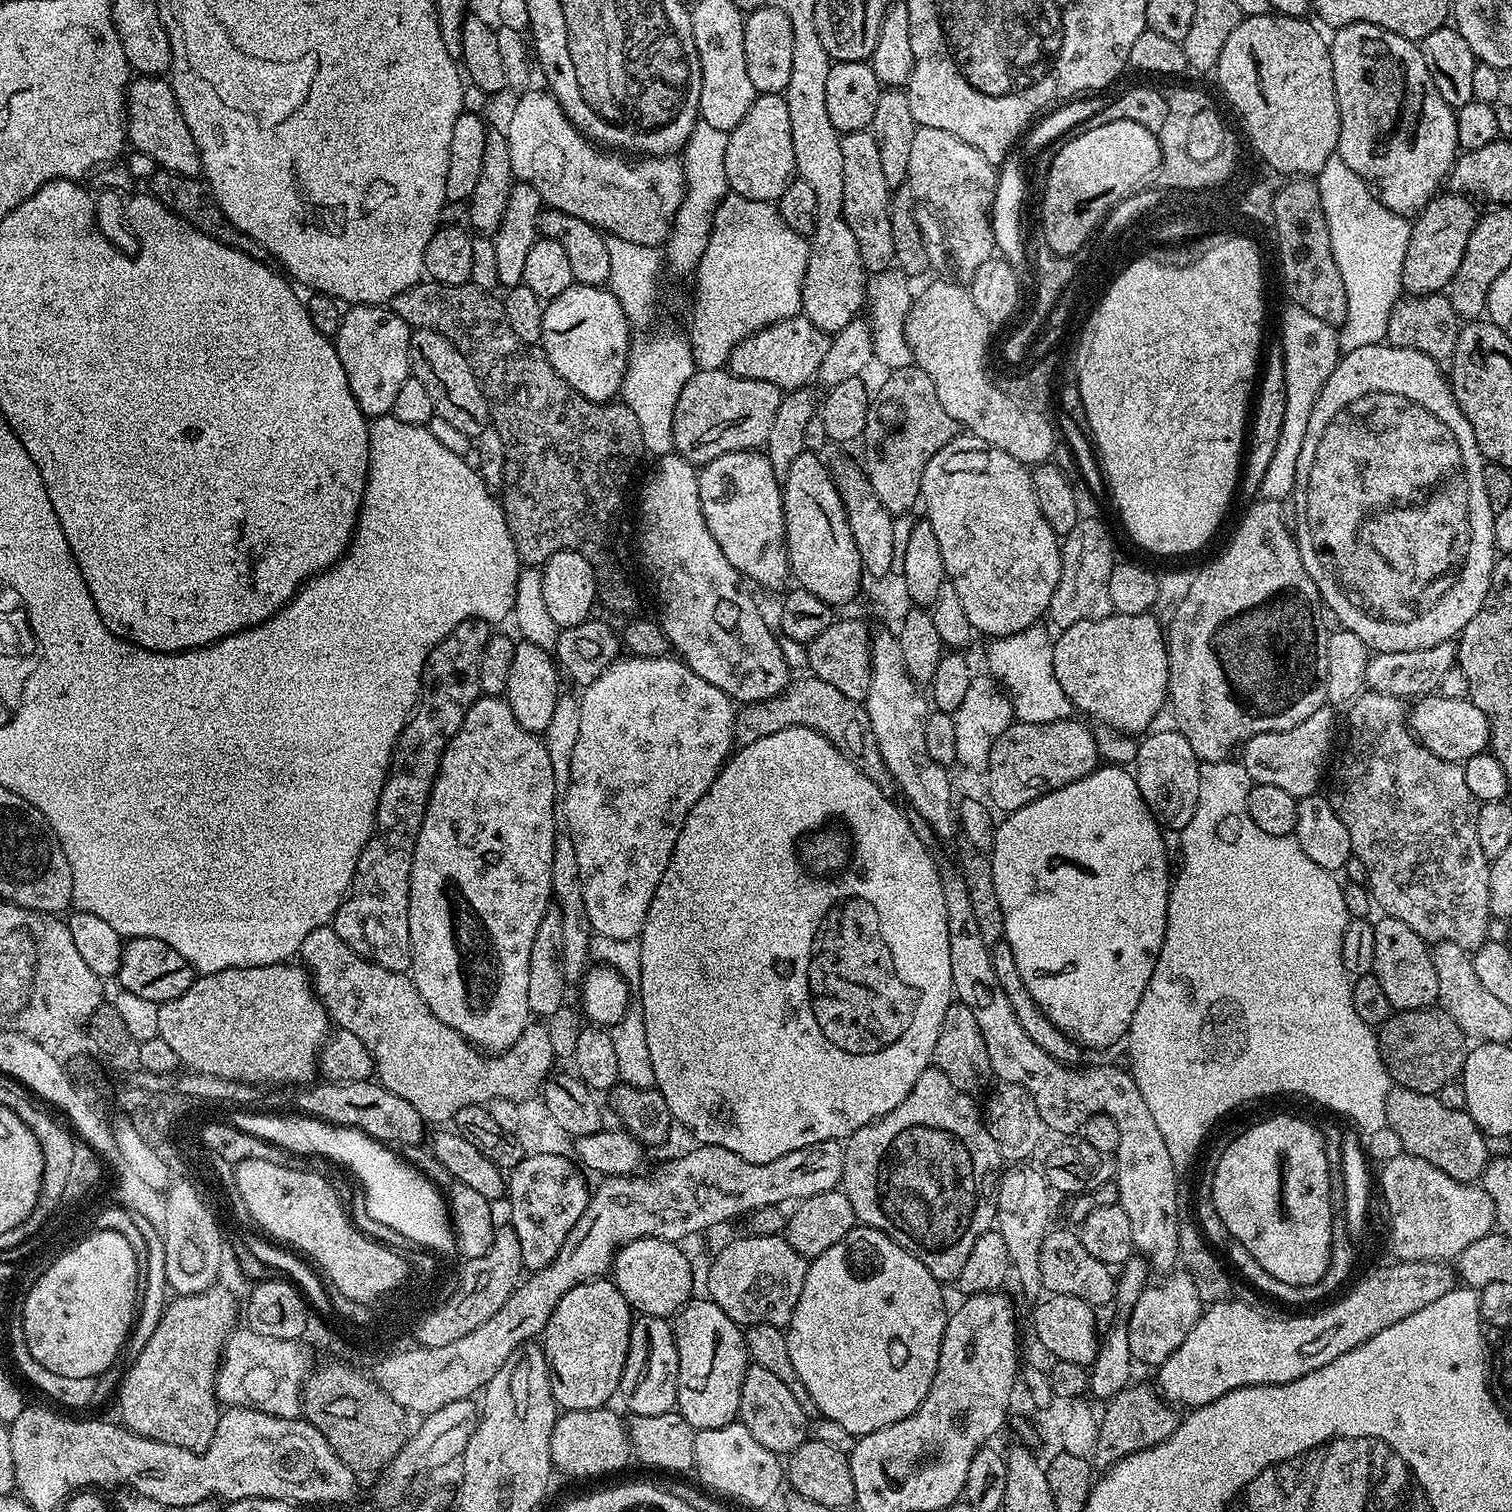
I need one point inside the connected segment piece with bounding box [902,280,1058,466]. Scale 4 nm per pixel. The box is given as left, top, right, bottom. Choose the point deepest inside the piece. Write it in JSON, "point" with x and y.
{"point":[948,337]}

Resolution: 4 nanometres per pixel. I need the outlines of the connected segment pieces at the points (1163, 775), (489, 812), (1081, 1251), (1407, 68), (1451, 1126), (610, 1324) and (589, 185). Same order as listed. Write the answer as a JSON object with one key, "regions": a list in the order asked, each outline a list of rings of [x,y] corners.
{"regions":[[[[1179,730],[1156,731],[1149,731],[1136,745],[1136,785],[1144,799],[1145,809],[1152,813],[1157,824],[1169,824],[1175,830],[1180,830],[1185,825],[1186,814],[1190,813],[1196,804],[1197,773],[1193,769],[1184,768],[1184,735]]],[[[481,695],[475,700],[462,722],[460,731],[448,744],[440,759],[440,773],[432,786],[428,809],[420,823],[420,833],[412,855],[410,870],[410,894],[408,895],[408,917],[410,918],[410,942],[412,943],[412,966],[410,975],[418,994],[434,1010],[434,1014],[446,1026],[458,1030],[475,1047],[499,1054],[509,1048],[522,1035],[530,1023],[528,1010],[528,987],[530,986],[530,946],[534,946],[534,934],[538,934],[538,922],[546,914],[546,906],[553,899],[552,863],[554,862],[554,838],[558,831],[558,797],[554,786],[554,766],[550,766],[550,754],[546,754],[543,739],[537,733],[518,726],[514,710],[510,710],[507,699]]],[[[1049,1231],[1041,1244],[1041,1282],[1043,1291],[1058,1296],[1082,1298],[1087,1304],[1111,1305],[1115,1298],[1117,1277],[1113,1269],[1102,1263],[1086,1246],[1082,1246],[1079,1235],[1072,1232]]],[[[1366,22],[1349,24],[1346,28],[1337,28],[1331,33],[1330,47],[1332,49],[1332,69],[1334,70],[1334,90],[1338,98],[1338,110],[1340,111],[1340,146],[1338,155],[1345,160],[1346,166],[1352,171],[1356,171],[1364,181],[1374,189],[1376,196],[1381,203],[1397,215],[1412,218],[1424,211],[1432,200],[1436,199],[1441,191],[1442,185],[1447,181],[1452,165],[1456,163],[1458,157],[1458,126],[1456,125],[1455,111],[1438,94],[1434,86],[1434,78],[1430,78],[1430,70],[1426,70],[1426,58],[1422,58],[1420,45],[1415,40],[1407,40],[1404,36],[1399,36],[1397,32],[1391,32],[1385,28],[1379,28]]],[[[1392,1086],[1386,1094],[1386,1118],[1387,1127],[1392,1128],[1398,1138],[1402,1138],[1407,1155],[1422,1158],[1430,1162],[1430,1166],[1438,1166],[1438,1170],[1450,1174],[1450,1178],[1460,1180],[1463,1184],[1471,1184],[1483,1177],[1490,1159],[1489,1141],[1479,1126],[1468,1117],[1467,1111],[1450,1110],[1442,1106],[1439,1095]]],[[[611,1279],[589,1280],[562,1294],[542,1333],[544,1356],[552,1376],[552,1396],[561,1409],[577,1412],[602,1408],[611,1396],[617,1395],[633,1319],[632,1305]]],[[[541,90],[541,92],[525,91],[516,104],[508,122],[508,128],[505,129],[505,135],[508,139],[509,152],[511,158],[511,167],[515,177],[525,184],[534,186],[539,192],[541,201],[547,206],[559,210],[562,213],[572,214],[575,217],[582,218],[586,222],[599,228],[601,231],[609,235],[625,238],[626,241],[637,242],[638,245],[650,245],[657,247],[661,245],[671,233],[673,218],[676,216],[678,206],[684,197],[684,170],[683,165],[673,157],[645,157],[644,162],[632,162],[628,164],[626,161],[616,157],[619,155],[601,150],[593,141],[588,140],[583,133],[577,131],[575,126],[569,122],[568,117],[561,110],[560,104],[551,96],[551,93]]]]}

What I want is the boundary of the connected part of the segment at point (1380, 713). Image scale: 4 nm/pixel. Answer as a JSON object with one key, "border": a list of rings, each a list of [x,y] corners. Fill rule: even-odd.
{"border":[[[1371,690],[1356,697],[1351,707],[1347,709],[1347,712],[1349,711],[1348,741],[1345,742],[1344,753],[1340,756],[1340,765],[1332,772],[1332,789],[1327,789],[1326,795],[1331,800],[1338,818],[1342,818],[1342,826],[1346,826],[1346,834],[1350,834],[1352,855],[1360,858],[1366,866],[1368,875],[1366,887],[1372,894],[1375,907],[1381,913],[1406,922],[1406,926],[1410,926],[1410,930],[1414,930],[1414,934],[1428,941],[1429,945],[1452,942],[1469,950],[1482,948],[1488,940],[1488,921],[1492,916],[1492,907],[1490,906],[1490,862],[1486,854],[1482,854],[1476,825],[1480,804],[1470,790],[1470,786],[1466,786],[1463,767],[1457,761],[1438,758],[1425,744],[1420,743],[1406,719],[1406,704],[1405,708],[1404,704],[1405,701],[1401,697]]]}

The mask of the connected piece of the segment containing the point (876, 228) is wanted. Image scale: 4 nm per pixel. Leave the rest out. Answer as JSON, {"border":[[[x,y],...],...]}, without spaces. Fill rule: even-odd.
{"border":[[[871,131],[846,132],[841,135],[842,146],[842,206],[844,221],[858,244],[858,254],[865,269],[875,274],[883,272],[894,260],[894,238],[890,234],[890,190],[882,175],[878,142]]]}

